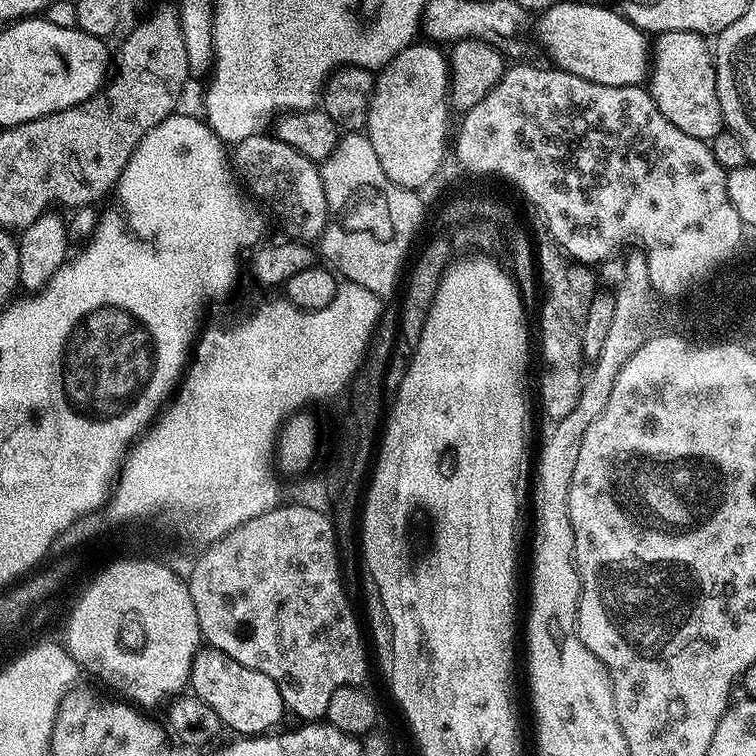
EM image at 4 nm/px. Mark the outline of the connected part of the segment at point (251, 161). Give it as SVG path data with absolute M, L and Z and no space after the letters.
M257 134L241 140L234 148L234 168L242 181L243 187L257 201L266 203L272 207L274 215L280 219L280 224L289 232L291 239L296 242L316 242L324 235L324 228L327 227L330 219L326 190L322 184L320 170L317 161L306 158L294 146L282 142L279 135Z

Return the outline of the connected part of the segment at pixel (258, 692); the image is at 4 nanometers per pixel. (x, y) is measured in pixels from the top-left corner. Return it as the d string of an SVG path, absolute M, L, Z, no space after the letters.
M211 646L201 647L197 653L190 688L198 699L218 714L225 729L233 728L241 737L271 733L275 729L272 727L286 716L280 685L274 678L262 674L262 670L242 666L242 662L234 662L234 658Z

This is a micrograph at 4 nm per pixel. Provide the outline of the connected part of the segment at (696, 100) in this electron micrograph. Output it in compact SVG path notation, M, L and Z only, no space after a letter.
M661 32L655 37L650 91L658 110L690 138L711 142L725 127L716 89L714 52L709 41L696 32Z

